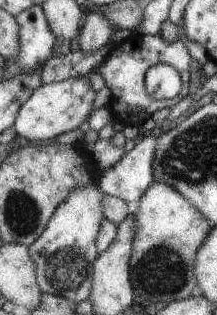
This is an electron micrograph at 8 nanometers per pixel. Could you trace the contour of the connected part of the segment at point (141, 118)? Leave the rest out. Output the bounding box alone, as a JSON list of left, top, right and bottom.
[96,34,194,127]

